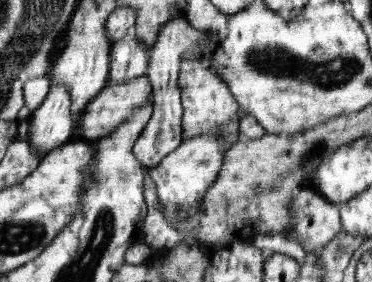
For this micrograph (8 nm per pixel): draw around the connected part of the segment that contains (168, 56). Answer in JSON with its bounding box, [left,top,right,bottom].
[132,16,207,169]

